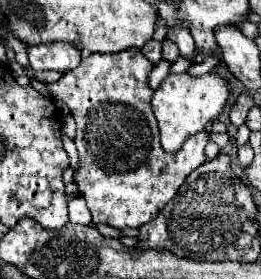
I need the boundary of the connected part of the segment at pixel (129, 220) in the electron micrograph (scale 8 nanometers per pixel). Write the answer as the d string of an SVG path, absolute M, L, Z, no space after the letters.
M126 49L122 53L90 53L80 61L78 69L72 69L60 81L46 85L52 97L70 107L78 125L74 143L80 151L80 167L74 173L74 181L80 197L88 203L92 223L104 223L116 229L142 227L160 213L186 177L204 163L204 147L208 143L206 131L190 137L184 147L174 153L174 163L170 163L172 155L162 151L158 125L150 109L150 71L152 63L140 49Z

